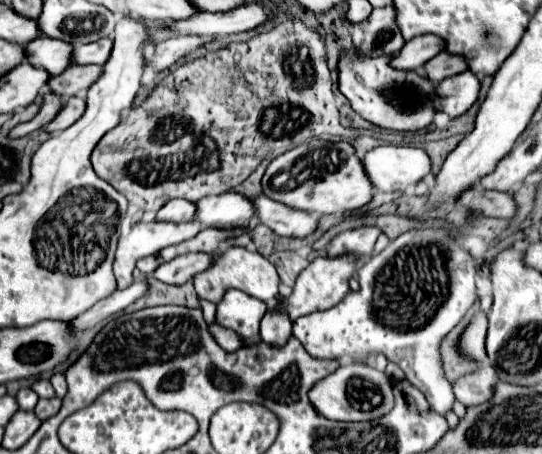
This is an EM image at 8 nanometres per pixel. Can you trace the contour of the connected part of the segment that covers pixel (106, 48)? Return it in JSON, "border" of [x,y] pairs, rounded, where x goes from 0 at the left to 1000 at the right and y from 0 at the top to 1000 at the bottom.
{"border":[[[188,84],[159,101],[140,101],[129,119],[129,141],[181,141],[192,145],[207,110],[207,84]]]}

